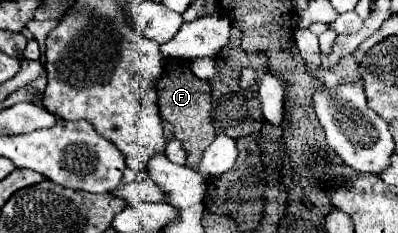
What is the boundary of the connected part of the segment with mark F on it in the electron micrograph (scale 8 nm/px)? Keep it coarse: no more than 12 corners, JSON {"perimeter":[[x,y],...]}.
{"perimeter":[[166,61],[156,82],[162,120],[200,166],[214,142],[210,84]]}

